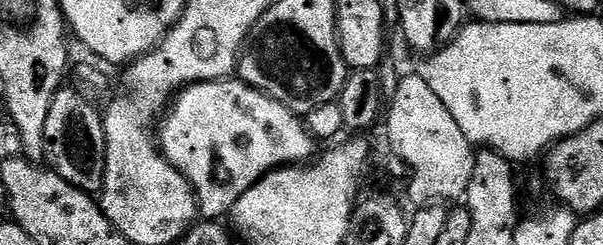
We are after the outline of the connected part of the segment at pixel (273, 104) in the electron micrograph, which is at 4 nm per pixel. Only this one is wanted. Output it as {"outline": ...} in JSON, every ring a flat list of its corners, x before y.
{"outline":[[241,79,202,81,198,85,188,85,173,98,165,117,156,133,162,156,194,188,201,216,206,219,225,218,240,195,244,195,244,191,251,189,267,173,309,162,315,156,316,142,306,130,303,118,276,99,246,85]]}

